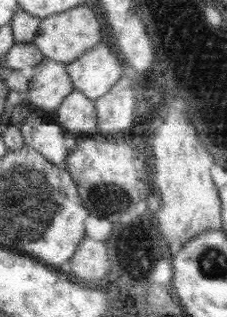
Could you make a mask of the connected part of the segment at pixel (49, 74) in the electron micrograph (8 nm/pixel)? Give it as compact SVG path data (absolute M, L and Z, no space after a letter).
M44 58L32 68L32 86L27 104L31 109L54 114L62 102L76 90L71 80L68 64Z

